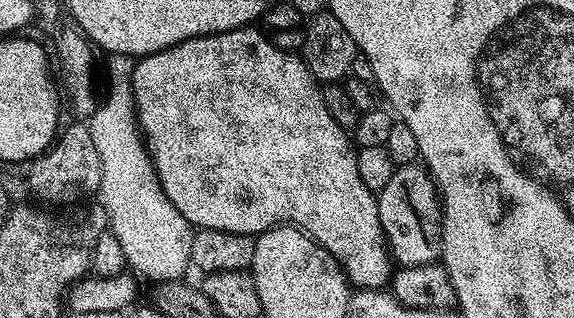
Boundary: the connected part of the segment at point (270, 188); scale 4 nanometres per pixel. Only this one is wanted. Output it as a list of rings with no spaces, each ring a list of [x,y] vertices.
[[[238,29],[236,31],[221,31],[217,35],[196,35],[194,39],[188,39],[182,43],[176,43],[174,47],[168,47],[162,51],[156,51],[153,55],[144,56],[133,69],[133,100],[137,106],[139,124],[145,130],[144,142],[150,152],[161,150],[163,154],[155,159],[157,178],[161,180],[161,188],[176,205],[177,211],[194,228],[219,229],[230,231],[240,235],[258,236],[270,227],[288,225],[298,227],[305,232],[310,239],[314,239],[319,246],[326,251],[329,241],[339,241],[339,237],[331,235],[351,235],[343,233],[341,227],[341,215],[345,217],[345,189],[341,191],[337,181],[343,181],[345,175],[345,159],[351,161],[351,165],[357,165],[357,151],[351,142],[350,136],[327,113],[327,105],[322,88],[318,80],[314,79],[309,67],[305,64],[300,54],[283,51],[276,46],[272,38],[264,39],[253,29]]]

